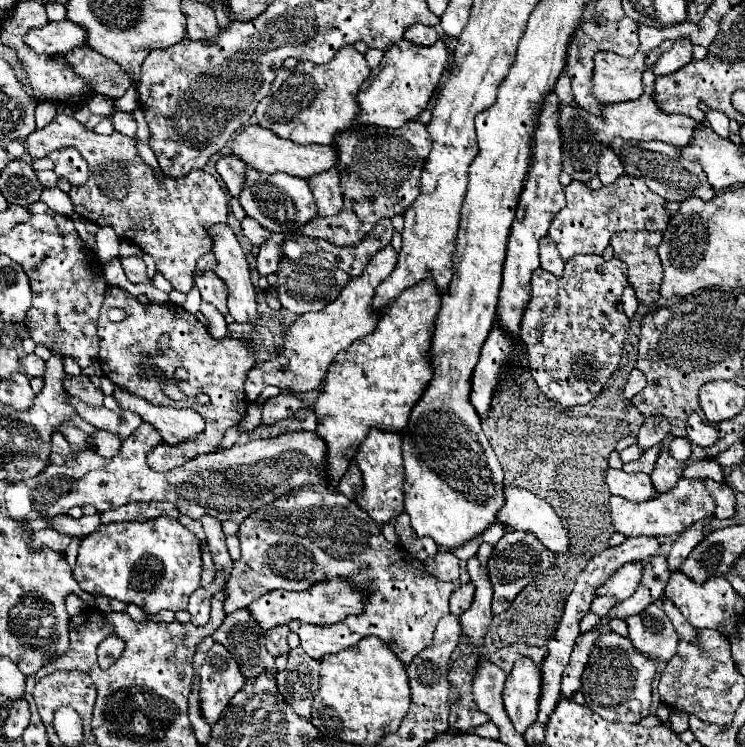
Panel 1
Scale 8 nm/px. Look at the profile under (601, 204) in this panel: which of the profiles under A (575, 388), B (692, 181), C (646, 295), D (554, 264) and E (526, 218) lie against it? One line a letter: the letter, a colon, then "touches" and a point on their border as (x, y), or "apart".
A: touches (583, 254)
B: touches (647, 186)
C: touches (633, 230)
D: touches (556, 247)
E: touches (558, 211)

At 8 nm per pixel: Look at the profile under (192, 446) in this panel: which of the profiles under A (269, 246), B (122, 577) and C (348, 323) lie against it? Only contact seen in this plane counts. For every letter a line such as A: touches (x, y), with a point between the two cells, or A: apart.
A: apart
B: apart
C: touches (244, 384)

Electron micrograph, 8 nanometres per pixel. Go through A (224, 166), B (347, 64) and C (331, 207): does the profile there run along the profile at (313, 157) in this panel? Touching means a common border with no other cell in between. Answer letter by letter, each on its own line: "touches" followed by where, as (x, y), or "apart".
A: touches (238, 157)
B: touches (290, 139)
C: touches (321, 172)

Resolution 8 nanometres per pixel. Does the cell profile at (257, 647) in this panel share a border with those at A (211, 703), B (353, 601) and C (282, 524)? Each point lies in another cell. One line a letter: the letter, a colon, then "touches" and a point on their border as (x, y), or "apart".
A: touches (233, 657)
B: touches (255, 620)
C: touches (236, 609)

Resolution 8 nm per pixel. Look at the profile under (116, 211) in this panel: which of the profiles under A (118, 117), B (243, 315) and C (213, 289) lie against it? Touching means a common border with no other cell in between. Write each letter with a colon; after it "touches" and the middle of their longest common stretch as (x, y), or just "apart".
A: touches (124, 134)
B: touches (210, 235)
C: touches (194, 277)

